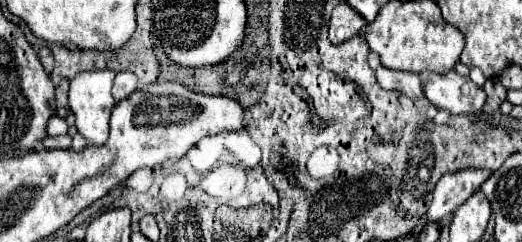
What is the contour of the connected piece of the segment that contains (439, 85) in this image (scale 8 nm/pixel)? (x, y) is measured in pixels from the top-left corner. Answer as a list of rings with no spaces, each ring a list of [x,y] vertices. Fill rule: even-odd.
[[[454,70],[448,74],[432,74],[432,72],[420,72],[420,80],[424,82],[424,94],[426,98],[440,110],[448,110],[450,114],[480,114],[482,106],[486,102],[486,94],[482,88],[478,88],[468,76],[460,76]]]

